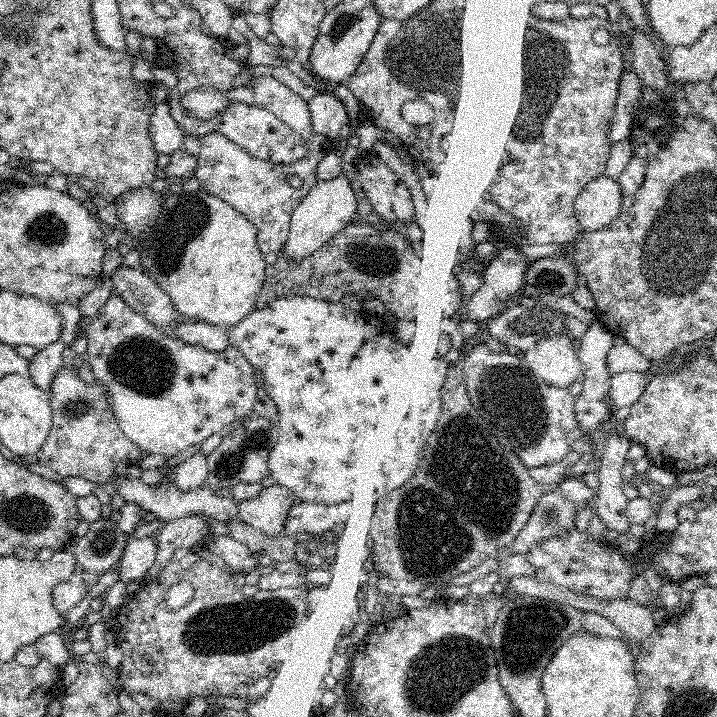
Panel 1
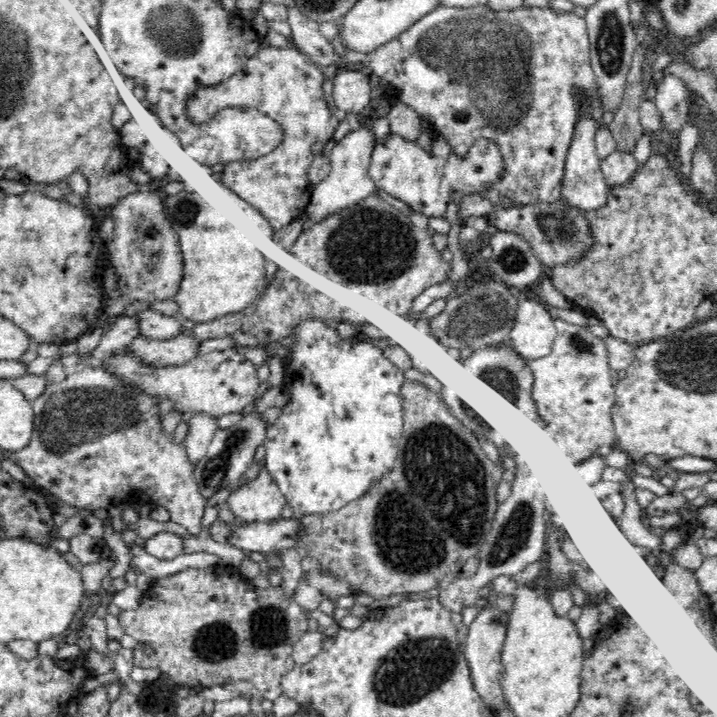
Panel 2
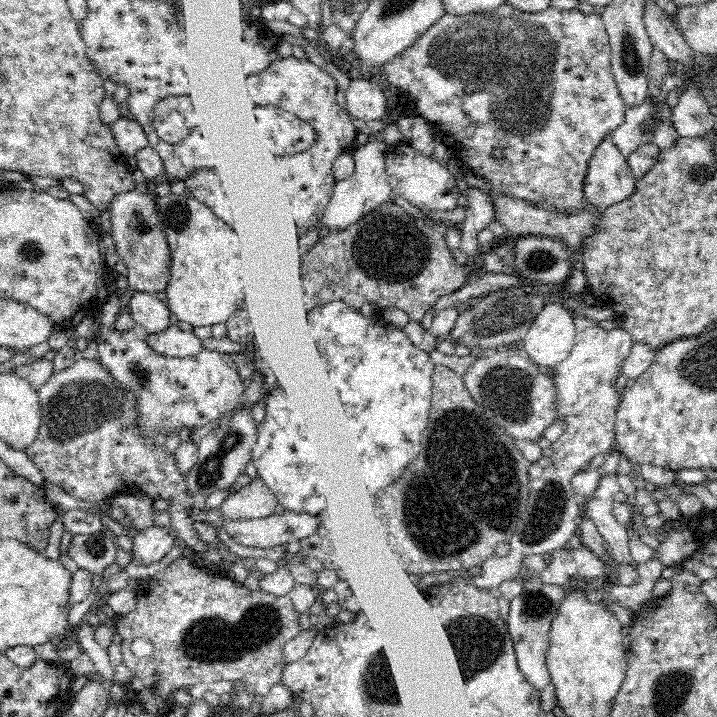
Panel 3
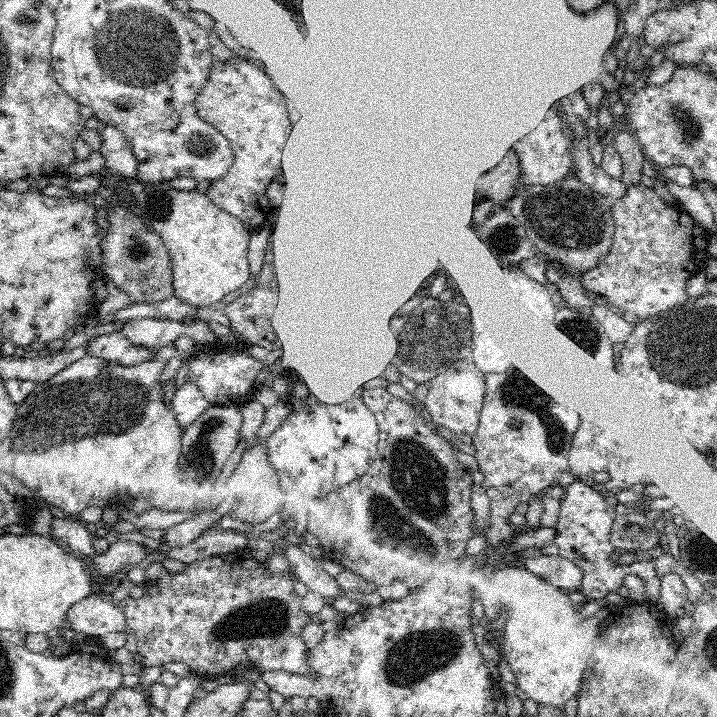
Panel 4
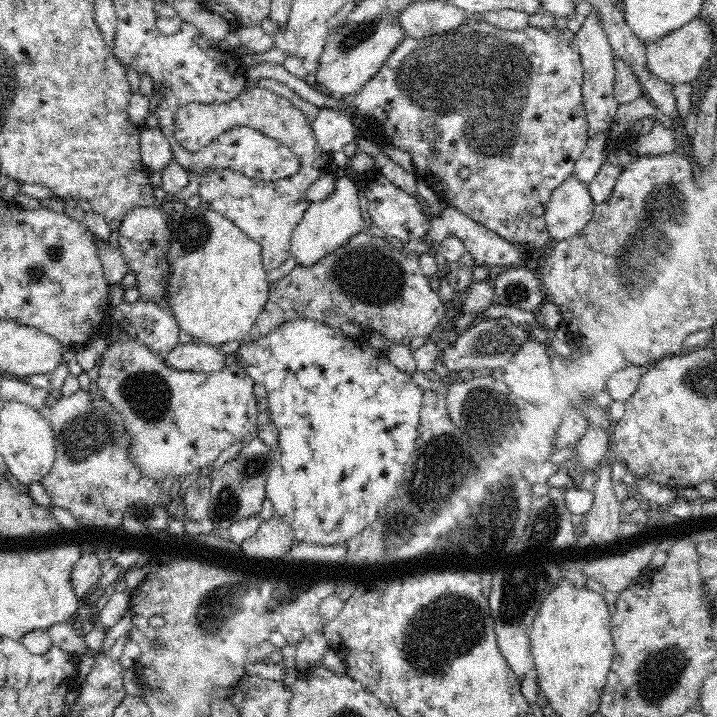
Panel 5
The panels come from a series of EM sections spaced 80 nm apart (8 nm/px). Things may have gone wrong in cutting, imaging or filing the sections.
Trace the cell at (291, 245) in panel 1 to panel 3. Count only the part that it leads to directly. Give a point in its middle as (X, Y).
(368, 186)

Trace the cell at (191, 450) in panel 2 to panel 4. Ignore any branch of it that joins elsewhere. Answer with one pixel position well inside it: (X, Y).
(188, 403)

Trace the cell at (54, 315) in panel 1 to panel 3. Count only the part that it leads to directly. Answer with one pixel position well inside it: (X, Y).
(2, 322)

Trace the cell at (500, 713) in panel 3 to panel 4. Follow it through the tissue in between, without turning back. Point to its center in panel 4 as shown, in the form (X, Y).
(406, 677)

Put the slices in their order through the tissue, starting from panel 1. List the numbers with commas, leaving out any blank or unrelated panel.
1, 5, 3, 2, 4

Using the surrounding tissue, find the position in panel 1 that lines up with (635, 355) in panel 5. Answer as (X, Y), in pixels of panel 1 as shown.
(646, 354)

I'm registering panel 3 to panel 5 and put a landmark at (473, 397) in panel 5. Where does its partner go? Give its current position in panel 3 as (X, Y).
(494, 370)

